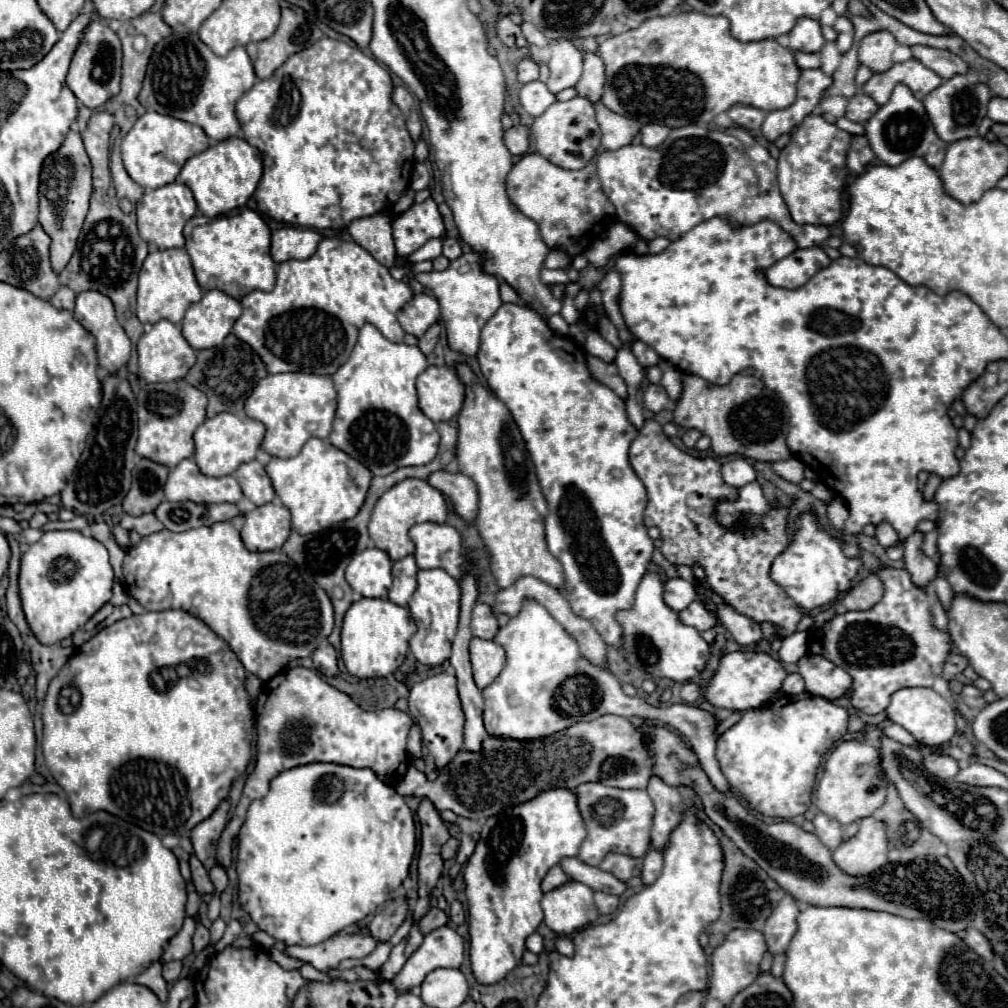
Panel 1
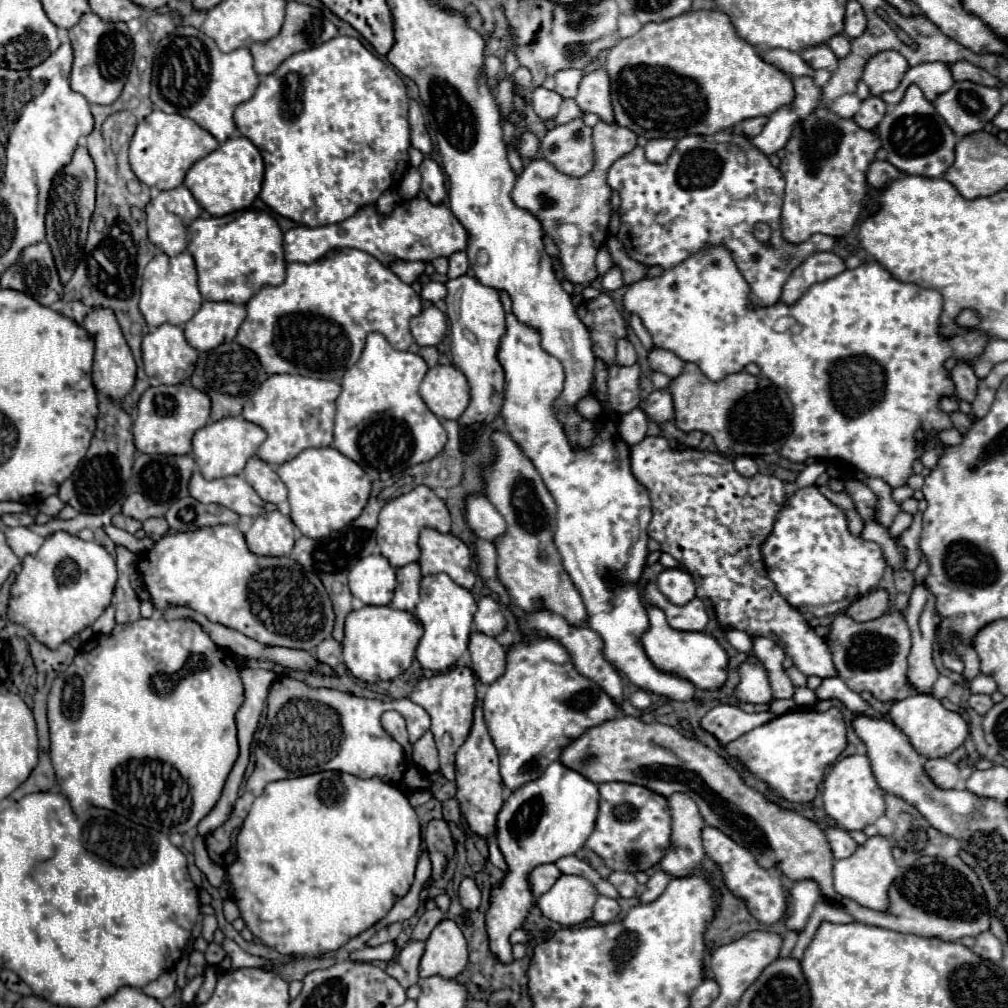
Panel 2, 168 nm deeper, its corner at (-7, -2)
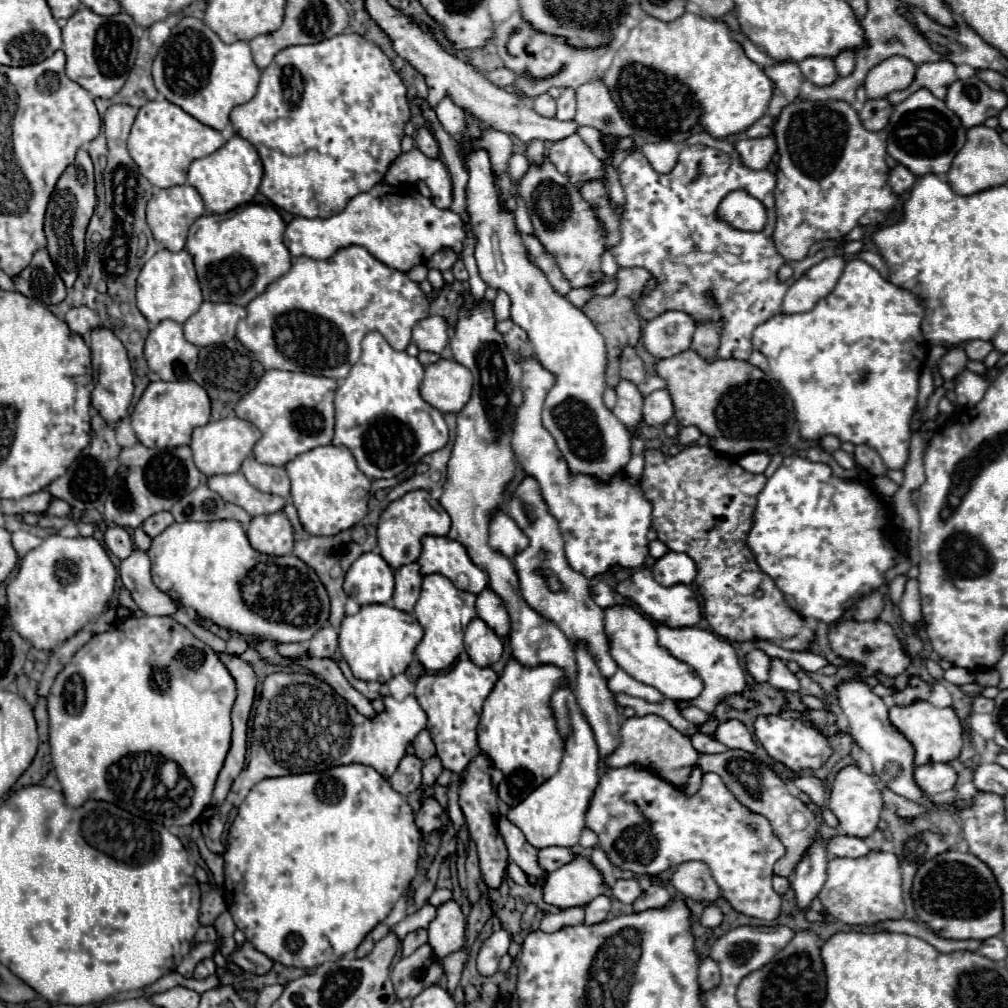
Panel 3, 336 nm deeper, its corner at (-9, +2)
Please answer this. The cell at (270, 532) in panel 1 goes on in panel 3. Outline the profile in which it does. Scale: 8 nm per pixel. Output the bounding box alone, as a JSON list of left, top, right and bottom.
[246,512,294,556]

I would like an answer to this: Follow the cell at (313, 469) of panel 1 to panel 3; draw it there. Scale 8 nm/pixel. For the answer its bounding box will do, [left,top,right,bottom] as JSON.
[286,444,370,536]

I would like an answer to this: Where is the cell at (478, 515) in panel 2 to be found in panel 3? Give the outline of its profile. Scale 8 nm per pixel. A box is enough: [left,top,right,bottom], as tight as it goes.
[488,510,528,558]

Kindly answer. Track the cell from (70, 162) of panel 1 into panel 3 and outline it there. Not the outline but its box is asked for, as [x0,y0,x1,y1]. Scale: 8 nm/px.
[44,150,96,288]

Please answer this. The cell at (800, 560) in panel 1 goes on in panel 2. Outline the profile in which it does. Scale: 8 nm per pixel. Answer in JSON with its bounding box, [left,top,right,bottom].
[760,486,886,618]

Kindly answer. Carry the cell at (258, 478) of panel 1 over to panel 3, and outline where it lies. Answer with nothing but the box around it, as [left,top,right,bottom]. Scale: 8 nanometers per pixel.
[240,456,290,498]

